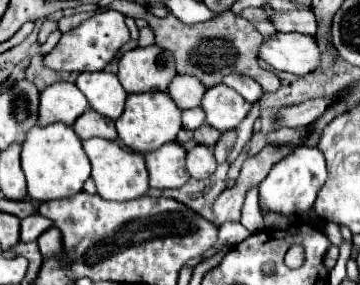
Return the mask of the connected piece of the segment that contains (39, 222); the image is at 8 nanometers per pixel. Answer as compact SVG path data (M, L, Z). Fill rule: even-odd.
M31 215L21 219L21 243L35 241L43 231L47 231L53 223L43 215Z

